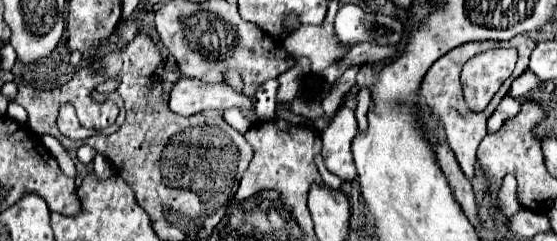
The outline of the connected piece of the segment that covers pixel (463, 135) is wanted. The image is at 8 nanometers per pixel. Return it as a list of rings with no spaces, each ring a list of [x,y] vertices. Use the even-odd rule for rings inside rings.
[[[517,35],[505,43],[499,43],[499,41],[475,41],[475,43],[465,43],[465,45],[459,45],[455,49],[451,49],[449,53],[445,53],[441,59],[437,59],[431,69],[427,71],[425,79],[423,79],[423,85],[421,85],[421,95],[425,97],[429,109],[431,109],[431,115],[443,125],[445,133],[447,133],[447,141],[449,141],[449,147],[453,149],[459,165],[463,167],[463,173],[465,173],[467,179],[473,181],[475,177],[475,163],[477,163],[477,147],[481,143],[481,139],[487,135],[487,119],[494,113],[495,109],[509,93],[509,87],[511,83],[527,69],[529,65],[529,55],[531,51],[535,49],[535,41],[527,35]],[[493,47],[515,47],[519,51],[519,61],[517,61],[517,67],[513,71],[513,75],[505,81],[505,85],[501,85],[501,89],[495,93],[493,99],[489,105],[481,111],[481,113],[473,113],[467,109],[467,105],[463,103],[463,93],[461,93],[461,83],[459,83],[459,73],[461,73],[461,67],[465,61],[469,61],[473,55],[479,55],[487,49],[493,49]]]

